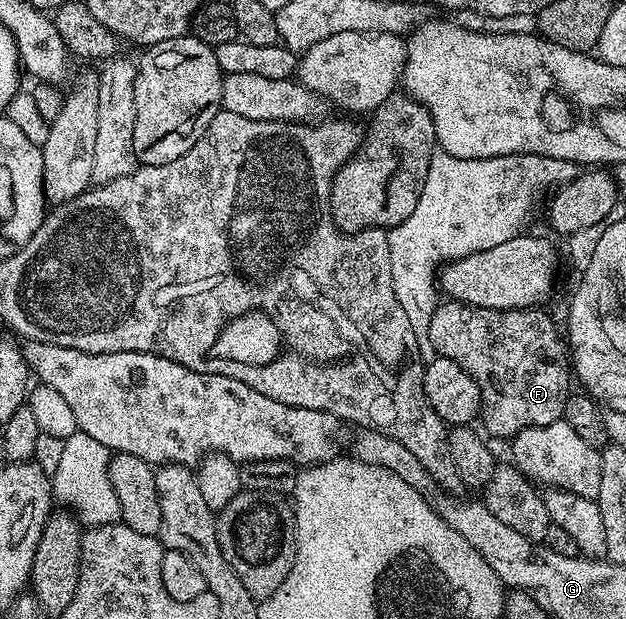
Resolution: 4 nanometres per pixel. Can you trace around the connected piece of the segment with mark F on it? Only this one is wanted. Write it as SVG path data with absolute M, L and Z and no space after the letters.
M447 300L433 312L433 320L429 320L429 340L436 355L461 364L461 368L465 368L465 372L477 380L483 401L481 423L495 438L511 440L530 426L544 426L560 421L565 400L573 392L573 365L564 335L560 327L559 330L555 327L554 320L543 312L539 308L490 310Z

